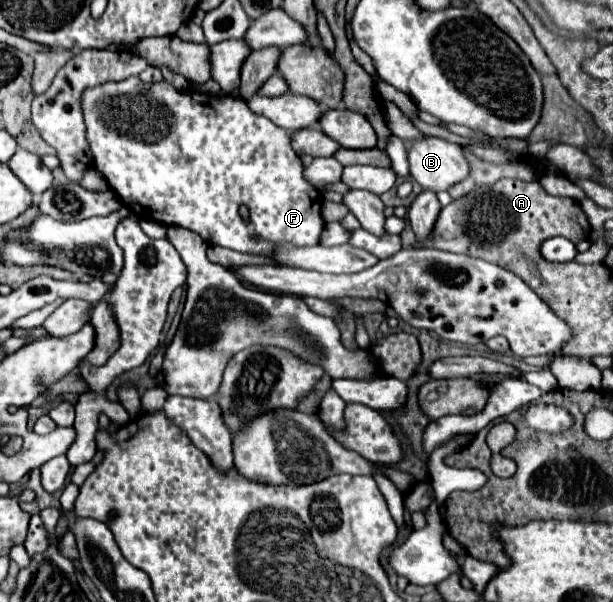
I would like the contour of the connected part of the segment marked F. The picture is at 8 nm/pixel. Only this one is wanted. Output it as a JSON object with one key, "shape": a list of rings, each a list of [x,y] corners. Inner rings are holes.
{"shape":[[[134,76],[120,84],[102,84],[100,88],[92,88],[92,90],[84,92],[84,122],[88,124],[88,144],[94,154],[94,168],[106,178],[110,188],[120,196],[122,204],[130,212],[134,212],[138,218],[156,220],[166,226],[174,224],[174,226],[192,230],[192,232],[200,234],[210,246],[222,246],[222,248],[230,248],[230,250],[236,250],[242,254],[256,254],[256,256],[266,256],[266,258],[272,256],[280,244],[316,246],[320,242],[320,236],[324,230],[324,218],[320,214],[322,196],[320,196],[320,192],[316,192],[316,188],[312,188],[304,180],[302,160],[290,146],[290,134],[284,128],[272,124],[268,118],[250,112],[250,108],[246,106],[246,102],[242,98],[236,98],[236,96],[216,98],[216,96],[202,94],[202,92],[176,92],[164,80],[160,84],[144,84],[140,78]],[[240,204],[246,204],[250,210],[250,228],[238,214]]]}

